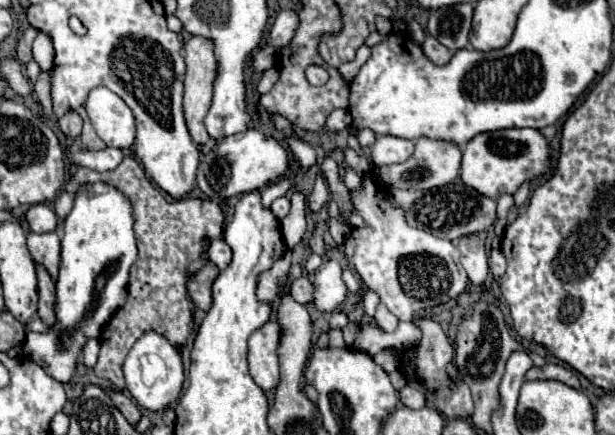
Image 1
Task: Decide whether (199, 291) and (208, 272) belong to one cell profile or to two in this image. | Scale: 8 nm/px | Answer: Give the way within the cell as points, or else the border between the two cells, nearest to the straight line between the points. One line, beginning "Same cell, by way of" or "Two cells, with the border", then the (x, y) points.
Same cell, by way of (202, 282)

